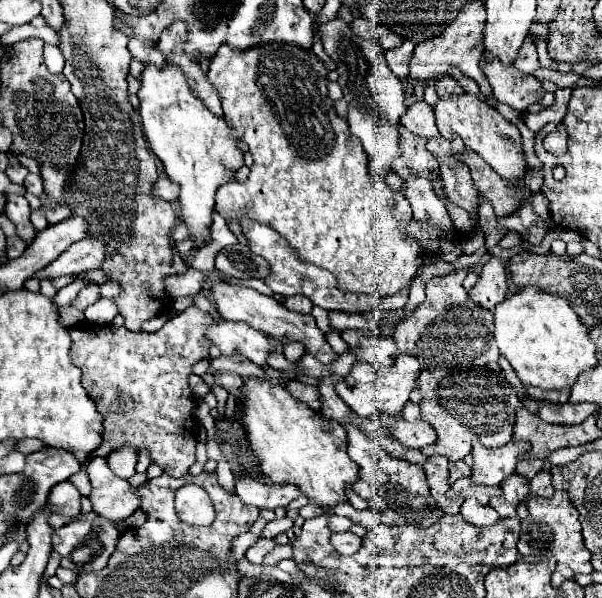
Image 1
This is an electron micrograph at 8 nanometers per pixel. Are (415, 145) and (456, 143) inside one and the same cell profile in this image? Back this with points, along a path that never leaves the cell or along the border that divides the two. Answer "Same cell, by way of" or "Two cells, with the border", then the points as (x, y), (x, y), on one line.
Two cells, with the border (427, 139), (427, 150), (429, 150), (429, 152), (432, 152), (436, 156), (436, 159), (440, 161)

